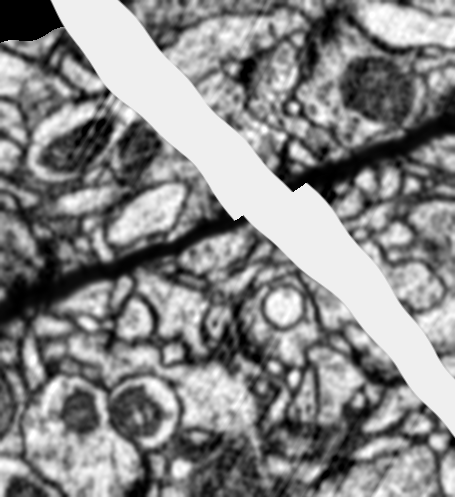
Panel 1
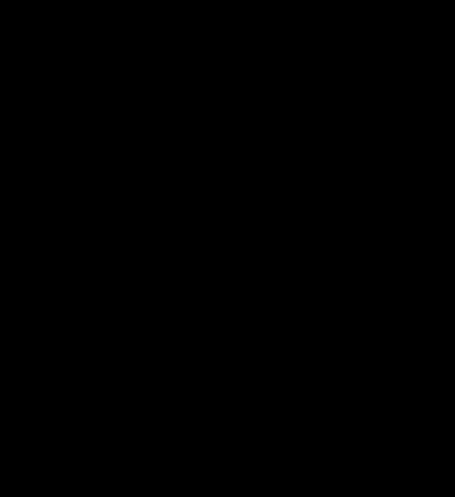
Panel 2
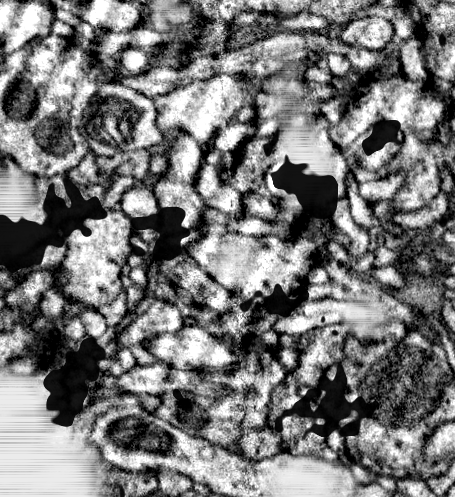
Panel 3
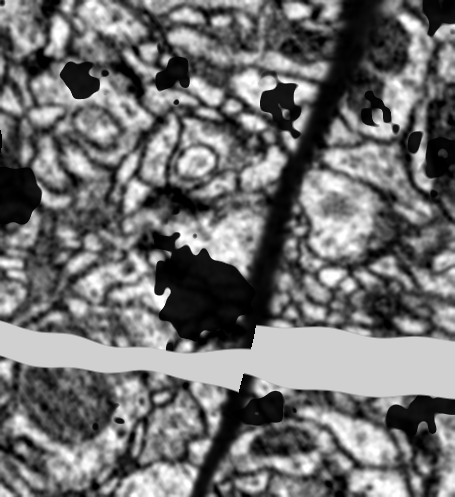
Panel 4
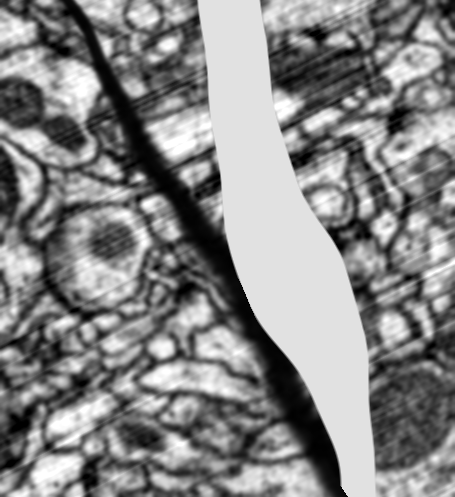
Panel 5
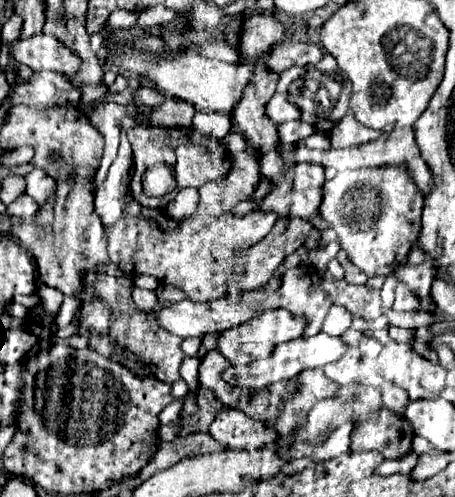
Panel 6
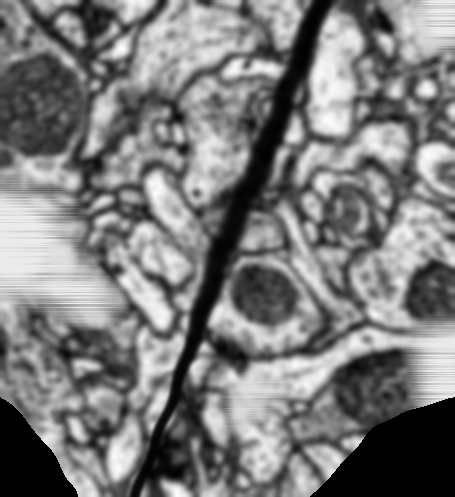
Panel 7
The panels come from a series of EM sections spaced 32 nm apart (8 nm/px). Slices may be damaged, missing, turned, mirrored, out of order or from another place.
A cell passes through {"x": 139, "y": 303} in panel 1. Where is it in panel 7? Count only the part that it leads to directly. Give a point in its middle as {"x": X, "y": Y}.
{"x": 253, "y": 231}

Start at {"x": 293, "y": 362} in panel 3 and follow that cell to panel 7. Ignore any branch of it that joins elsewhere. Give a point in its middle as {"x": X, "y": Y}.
{"x": 105, "y": 202}

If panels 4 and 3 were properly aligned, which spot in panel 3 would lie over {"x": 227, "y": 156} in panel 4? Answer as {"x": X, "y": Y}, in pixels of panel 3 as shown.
{"x": 256, "y": 177}

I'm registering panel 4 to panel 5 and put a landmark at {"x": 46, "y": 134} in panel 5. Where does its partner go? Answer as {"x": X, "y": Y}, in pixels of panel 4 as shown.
{"x": 379, "y": 92}

